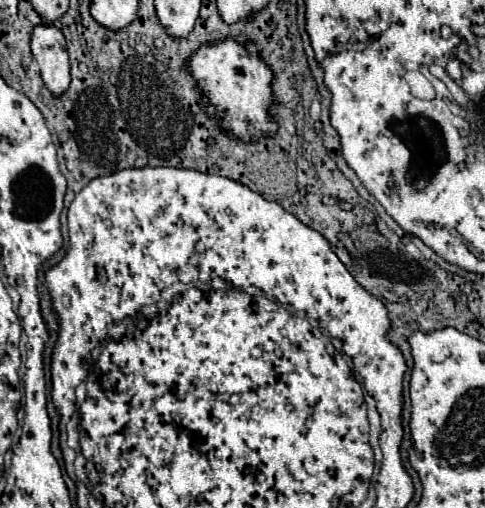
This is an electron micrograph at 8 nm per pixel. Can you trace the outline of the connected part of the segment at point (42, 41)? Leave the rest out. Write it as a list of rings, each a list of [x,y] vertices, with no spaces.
[[[39,24],[31,34],[31,52],[41,68],[45,86],[55,94],[63,94],[71,82],[65,36],[53,24]]]

